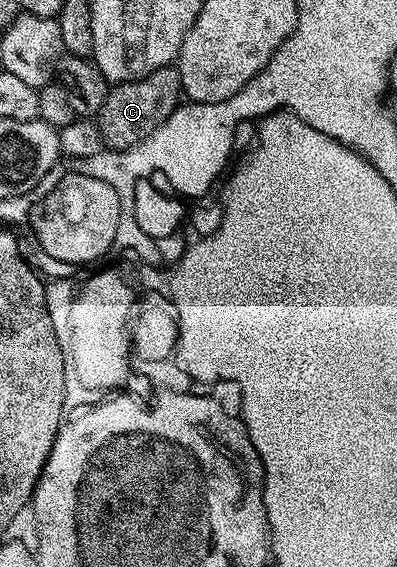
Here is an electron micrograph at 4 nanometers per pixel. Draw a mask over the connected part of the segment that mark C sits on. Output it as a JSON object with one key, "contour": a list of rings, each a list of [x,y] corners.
{"contour":[[[175,65],[163,66],[150,72],[150,76],[142,76],[142,80],[113,85],[94,121],[109,151],[128,150],[146,140],[175,112],[181,102],[179,69]]]}

